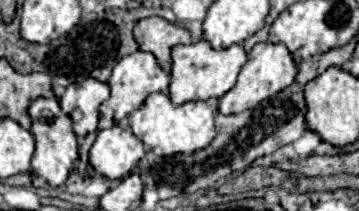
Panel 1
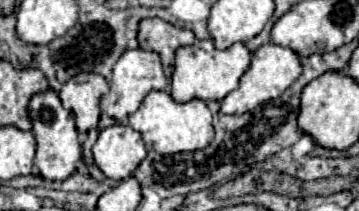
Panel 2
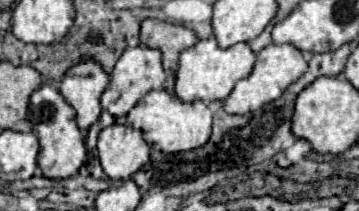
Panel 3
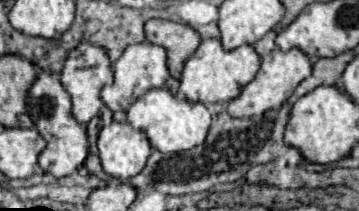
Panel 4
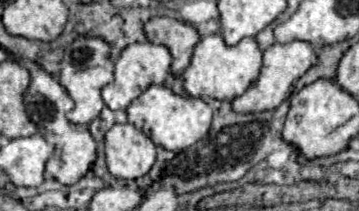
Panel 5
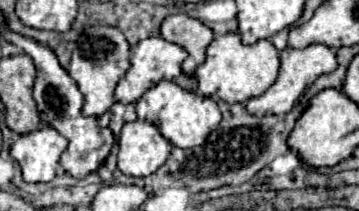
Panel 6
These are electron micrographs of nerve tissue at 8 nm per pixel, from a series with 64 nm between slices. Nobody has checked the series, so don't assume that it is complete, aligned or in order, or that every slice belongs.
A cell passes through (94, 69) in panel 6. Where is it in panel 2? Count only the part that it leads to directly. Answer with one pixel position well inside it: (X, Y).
(81, 96)

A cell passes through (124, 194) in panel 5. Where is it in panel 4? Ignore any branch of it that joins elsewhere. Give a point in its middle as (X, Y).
(106, 204)

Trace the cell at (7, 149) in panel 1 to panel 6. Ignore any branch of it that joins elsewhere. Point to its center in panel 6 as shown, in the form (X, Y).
(38, 153)

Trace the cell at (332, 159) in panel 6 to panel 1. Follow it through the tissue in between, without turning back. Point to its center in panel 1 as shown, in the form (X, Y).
(340, 108)

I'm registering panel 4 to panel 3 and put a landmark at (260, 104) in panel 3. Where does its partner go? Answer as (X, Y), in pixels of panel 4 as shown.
(259, 107)

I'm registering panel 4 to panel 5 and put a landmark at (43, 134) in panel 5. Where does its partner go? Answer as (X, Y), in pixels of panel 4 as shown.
(41, 128)

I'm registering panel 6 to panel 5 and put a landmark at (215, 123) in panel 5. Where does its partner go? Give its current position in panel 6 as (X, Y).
(225, 123)

